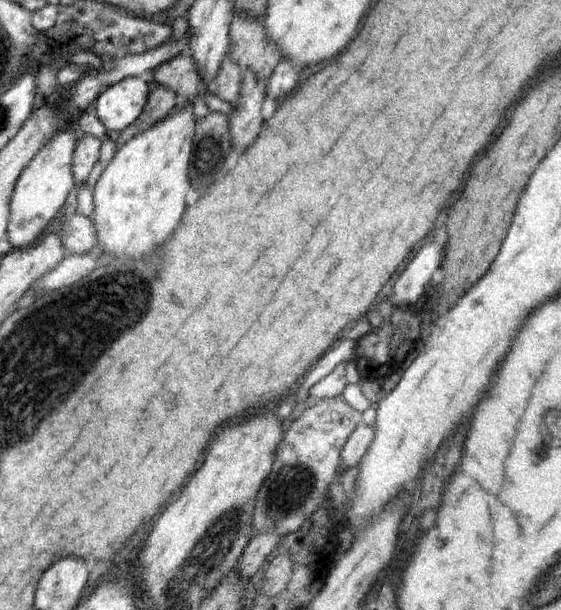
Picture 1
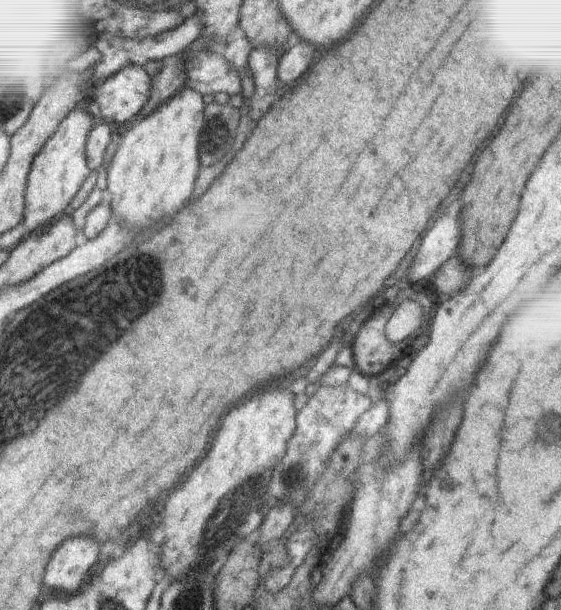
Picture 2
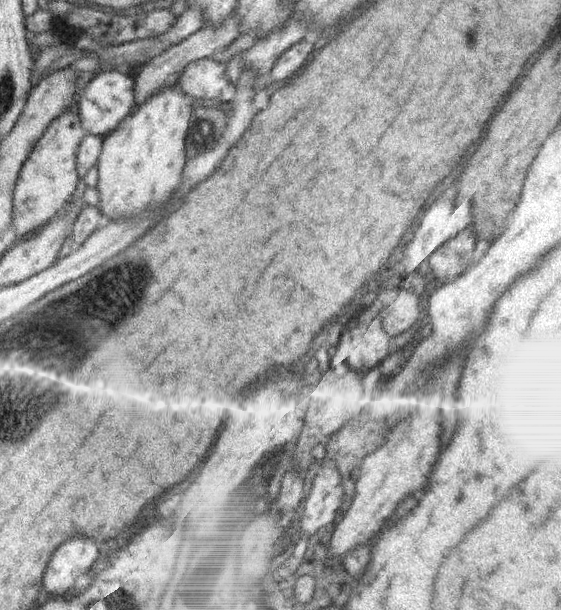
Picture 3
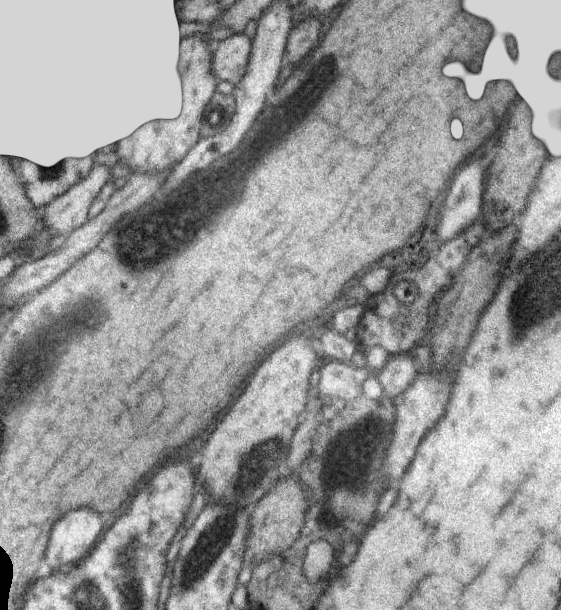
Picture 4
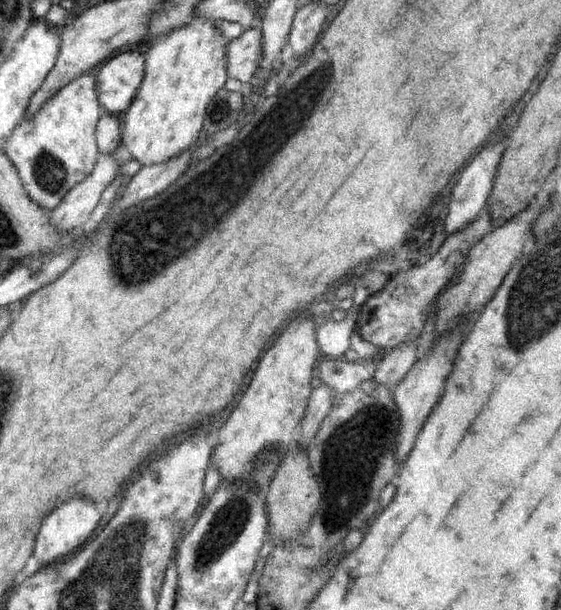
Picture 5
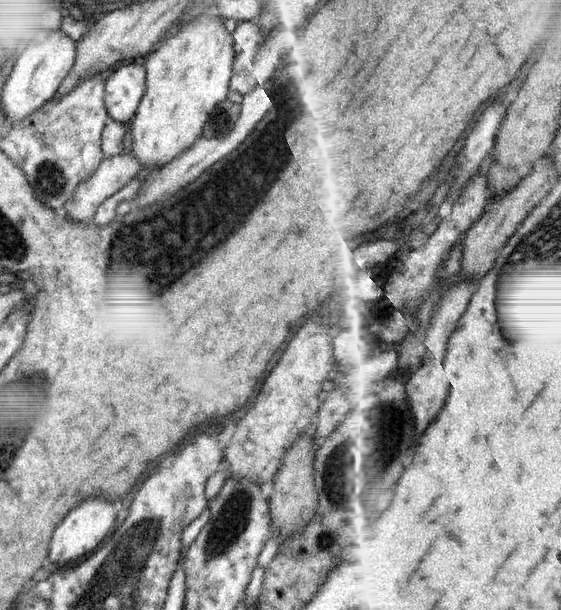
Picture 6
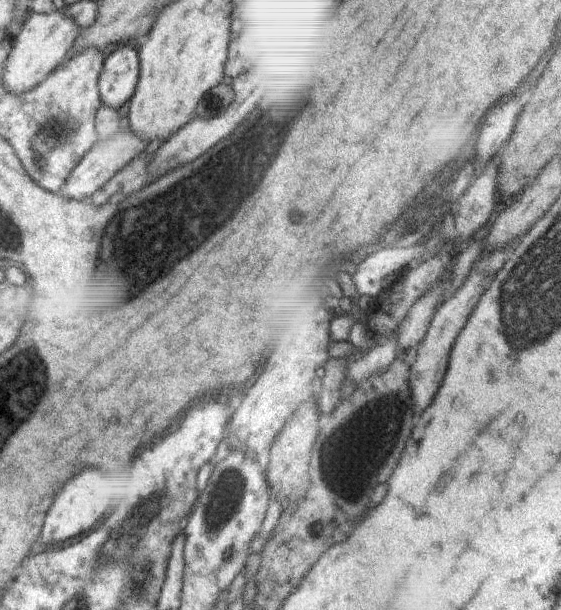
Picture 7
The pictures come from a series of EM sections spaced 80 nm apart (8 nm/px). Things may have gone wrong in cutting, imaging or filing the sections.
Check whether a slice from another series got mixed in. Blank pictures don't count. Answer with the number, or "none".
none

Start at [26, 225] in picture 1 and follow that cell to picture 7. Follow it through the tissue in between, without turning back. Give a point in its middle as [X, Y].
[52, 128]

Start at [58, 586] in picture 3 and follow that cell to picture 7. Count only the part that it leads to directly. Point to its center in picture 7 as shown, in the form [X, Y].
[85, 502]

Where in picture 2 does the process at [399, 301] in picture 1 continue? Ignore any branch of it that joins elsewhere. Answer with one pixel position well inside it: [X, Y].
[441, 243]

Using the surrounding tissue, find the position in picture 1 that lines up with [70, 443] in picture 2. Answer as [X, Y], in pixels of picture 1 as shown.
[63, 453]

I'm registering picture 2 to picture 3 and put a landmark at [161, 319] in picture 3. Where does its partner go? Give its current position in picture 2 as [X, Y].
[173, 312]

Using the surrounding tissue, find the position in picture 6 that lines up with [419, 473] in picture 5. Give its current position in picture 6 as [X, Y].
[422, 480]

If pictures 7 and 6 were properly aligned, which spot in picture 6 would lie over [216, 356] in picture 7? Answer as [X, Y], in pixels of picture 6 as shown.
[222, 369]

